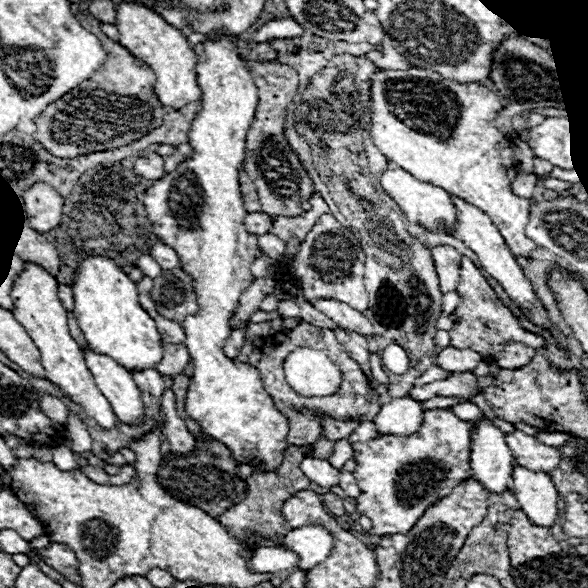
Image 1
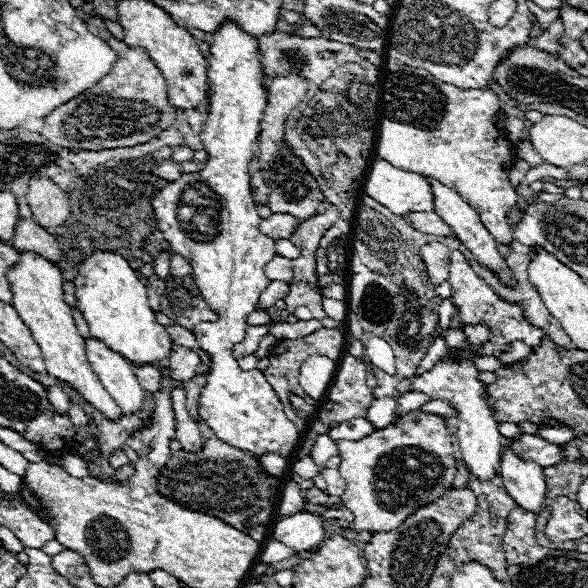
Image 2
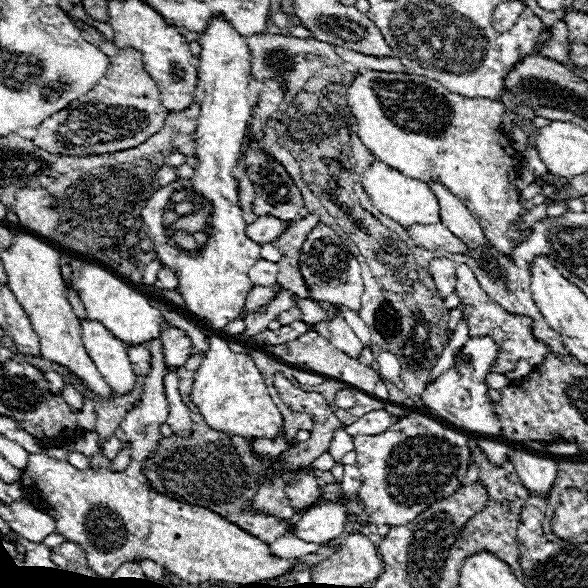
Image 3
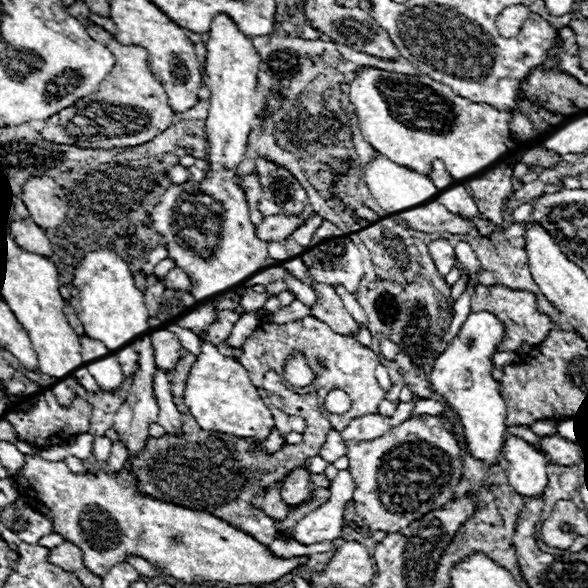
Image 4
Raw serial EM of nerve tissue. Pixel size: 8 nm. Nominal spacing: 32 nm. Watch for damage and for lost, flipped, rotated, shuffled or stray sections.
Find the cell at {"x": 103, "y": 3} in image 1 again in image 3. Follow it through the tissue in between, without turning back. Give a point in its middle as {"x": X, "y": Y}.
{"x": 98, "y": 8}

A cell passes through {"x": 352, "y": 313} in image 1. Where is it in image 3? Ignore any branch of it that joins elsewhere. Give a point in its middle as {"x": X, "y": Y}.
{"x": 313, "y": 314}

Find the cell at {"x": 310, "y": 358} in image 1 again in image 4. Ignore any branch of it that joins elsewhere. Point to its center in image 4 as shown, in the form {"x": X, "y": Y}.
{"x": 297, "y": 371}

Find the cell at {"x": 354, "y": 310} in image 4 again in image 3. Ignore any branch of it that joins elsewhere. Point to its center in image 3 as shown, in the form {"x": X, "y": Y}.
{"x": 353, "y": 320}

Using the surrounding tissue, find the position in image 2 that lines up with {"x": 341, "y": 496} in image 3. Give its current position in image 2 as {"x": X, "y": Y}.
{"x": 323, "y": 501}

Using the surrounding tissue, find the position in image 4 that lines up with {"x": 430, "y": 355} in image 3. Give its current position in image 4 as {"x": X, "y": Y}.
{"x": 430, "y": 338}

